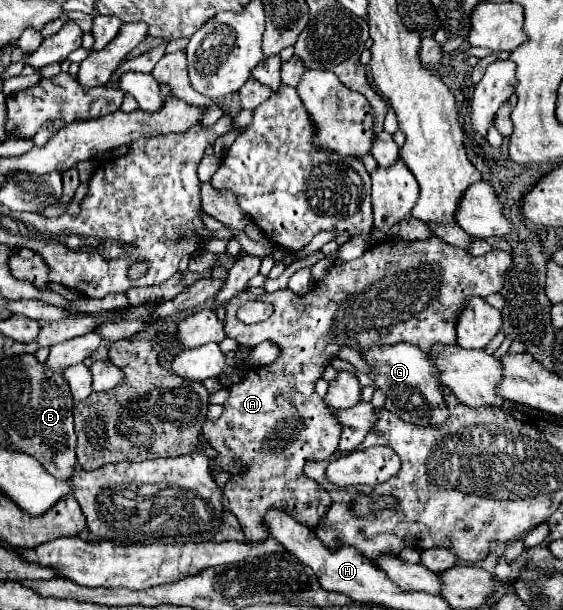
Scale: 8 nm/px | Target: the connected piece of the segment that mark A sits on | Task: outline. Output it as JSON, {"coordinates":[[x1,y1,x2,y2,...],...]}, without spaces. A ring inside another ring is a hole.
{"coordinates":[[388,238,378,246,368,248,356,260,336,260,328,268,328,274,318,280,314,290,306,296,298,296,286,288,276,294,264,296,242,292,232,298,232,302,226,306,226,336,234,338,244,348,254,348,266,340,282,348,280,358,270,366,240,366,242,380,230,386,230,396,224,402,222,416,202,428,204,438,218,452,216,464,224,466,232,474,232,478,224,486,226,510,238,518,246,540,262,542,268,538,268,530,264,530,264,514,272,506,276,506,276,510,288,510,288,514,292,514,292,518,296,518,298,522,304,522,304,526,316,528,320,526,324,514,328,512,328,506,332,504,330,494,316,482,308,480,302,468,306,460,324,460,338,450,342,426,336,414,316,394,314,384,322,378,324,368,330,366,334,358,338,358,340,348,350,346,358,352,364,352,368,350,368,346,374,344,392,346,398,342,408,342,428,354,428,350,432,350,436,342,444,342,444,346,456,346,456,316,460,314,460,310,464,310,470,298,488,298,490,294,500,292,510,262,510,254,502,250,492,250,484,256,470,256,466,250,454,248,440,238,422,242,402,242],[246,300,270,302,274,306,274,314,264,322,244,324,236,318,236,310]]}

